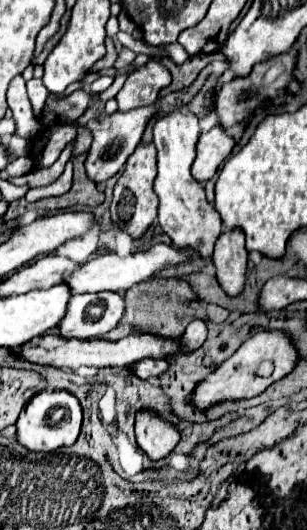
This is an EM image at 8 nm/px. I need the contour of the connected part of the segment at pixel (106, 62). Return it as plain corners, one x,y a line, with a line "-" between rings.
111,38
105,40
105,46
107,46
107,54
93,66
93,72
103,70
103,68
111,68
113,62
115,62
115,58
117,58
117,52
115,52
115,46
113,46
113,40

